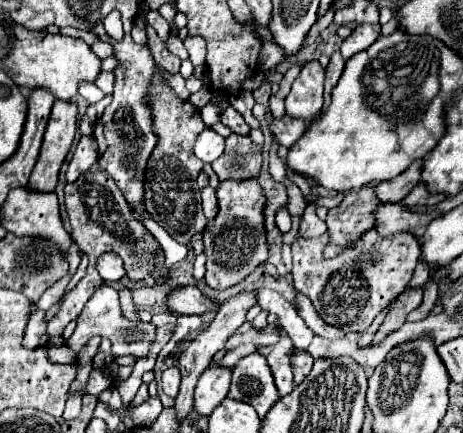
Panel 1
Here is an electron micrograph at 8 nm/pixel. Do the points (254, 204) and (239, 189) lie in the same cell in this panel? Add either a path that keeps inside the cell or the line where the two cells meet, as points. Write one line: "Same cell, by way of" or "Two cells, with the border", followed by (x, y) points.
Same cell, by way of (247, 198)

